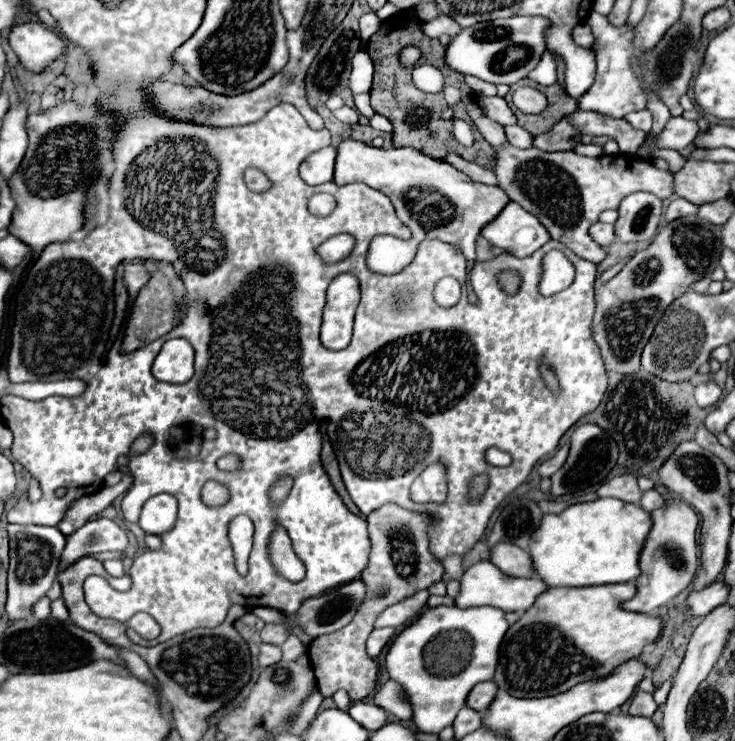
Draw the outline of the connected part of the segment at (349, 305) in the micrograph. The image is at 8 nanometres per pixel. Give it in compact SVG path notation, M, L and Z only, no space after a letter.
M338 275L328 287L328 301L322 315L322 343L336 351L344 349L352 337L352 321L360 297L354 275Z

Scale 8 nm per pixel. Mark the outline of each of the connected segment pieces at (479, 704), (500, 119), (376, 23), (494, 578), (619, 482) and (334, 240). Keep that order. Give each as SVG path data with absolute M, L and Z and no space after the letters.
M494 681L478 683L478 685L470 691L466 705L472 707L472 709L476 709L476 711L480 711L480 713L484 713L484 711L490 707L490 703L494 701L496 693L498 693L498 685L496 685Z
M478 95L476 101L478 101L478 105L480 105L480 109L484 111L486 117L494 119L496 123L500 123L504 127L516 125L516 115L502 97L482 97L482 95Z
M374 11L362 15L362 17L360 17L360 33L362 33L362 41L366 43L366 41L372 37L372 33L378 31L378 27L380 27L382 23L383 21L376 17Z
M480 561L480 563L474 563L472 567L468 567L466 573L462 575L462 581L460 581L460 595L456 597L456 605L458 605L458 607L480 607L480 605L498 607L498 609L506 611L505 617L509 624L512 625L523 615L524 611L528 611L528 609L534 605L536 597L538 597L540 593L544 593L546 589L548 589L548 585L546 585L542 579L536 579L536 577L530 577L530 579L508 577L508 575L502 573L494 563L490 563L490 561Z
M634 475L614 477L612 481L602 483L596 493L598 493L598 497L616 497L616 499L622 499L628 503L638 503L642 497L642 491L638 489Z
M336 235L336 237L330 237L328 241L322 243L322 247L318 249L318 255L324 259L324 261L340 261L344 259L354 247L354 241L350 239L350 235Z

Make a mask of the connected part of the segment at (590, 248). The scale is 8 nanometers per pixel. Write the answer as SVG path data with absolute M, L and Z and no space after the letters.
M504 145L496 149L494 173L506 195L536 215L550 231L552 239L566 243L576 255L596 265L602 263L608 253L590 237L588 229L598 221L602 211L618 209L620 201L636 191L646 191L660 199L674 195L674 175L670 171L654 167L650 159L624 153L592 159L574 151L546 153L536 147L518 149Z

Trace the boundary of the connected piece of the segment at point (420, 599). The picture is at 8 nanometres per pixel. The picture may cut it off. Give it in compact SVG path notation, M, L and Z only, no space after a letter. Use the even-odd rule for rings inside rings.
M418 591L416 595L412 595L410 599L404 599L392 607L388 607L386 611L382 611L382 615L376 619L376 627L404 627L408 623L412 623L422 609L426 607L430 593L428 591Z

